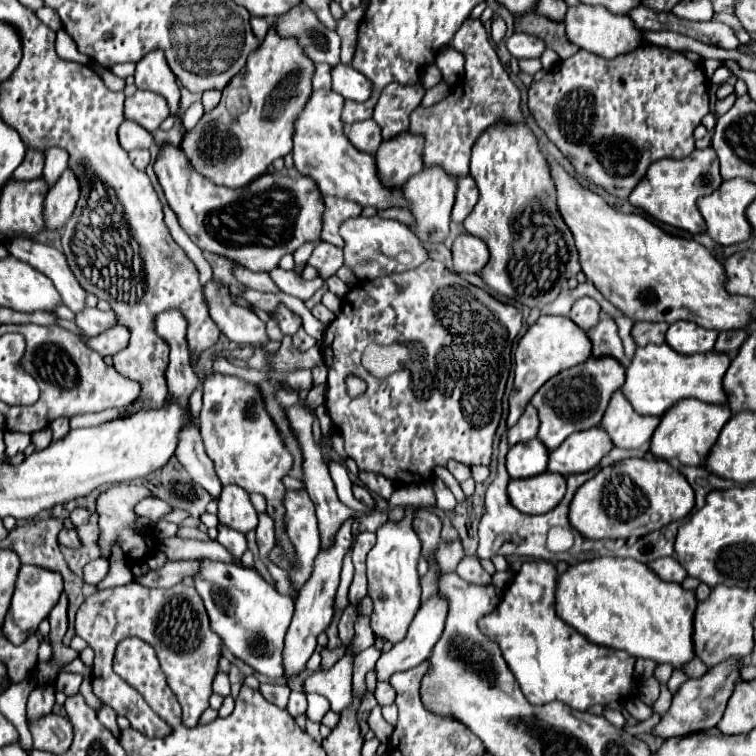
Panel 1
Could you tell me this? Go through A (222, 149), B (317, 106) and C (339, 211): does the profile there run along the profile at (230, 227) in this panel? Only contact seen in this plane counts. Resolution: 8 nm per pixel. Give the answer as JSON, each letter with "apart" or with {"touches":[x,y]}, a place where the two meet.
{"A":{"touches":[210,179]},"B":{"touches":[315,180]},"C":{"touches":[323,217]}}

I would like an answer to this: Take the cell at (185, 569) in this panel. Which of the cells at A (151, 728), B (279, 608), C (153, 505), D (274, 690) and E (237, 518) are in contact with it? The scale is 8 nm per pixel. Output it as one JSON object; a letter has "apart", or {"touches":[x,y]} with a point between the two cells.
{"A":{"touches":[157,587]},"B":{"touches":[200,569]},"C":"apart","D":"apart","E":"apart"}

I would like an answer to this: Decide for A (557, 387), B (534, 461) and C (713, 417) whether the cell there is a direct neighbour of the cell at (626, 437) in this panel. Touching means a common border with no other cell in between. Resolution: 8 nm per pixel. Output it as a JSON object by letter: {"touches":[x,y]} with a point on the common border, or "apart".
{"A":{"touches":[607,406]},"B":"apart","C":{"touches":[653,433]}}

